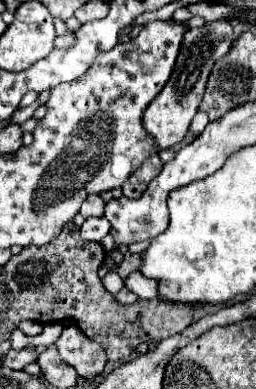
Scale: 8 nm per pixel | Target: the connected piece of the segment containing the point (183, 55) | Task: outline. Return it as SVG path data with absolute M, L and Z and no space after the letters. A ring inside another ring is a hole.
M216 20L216 22L204 24L202 28L190 28L186 32L182 50L178 54L178 60L176 60L176 66L174 66L174 72L172 72L168 84L148 104L148 108L144 112L144 128L146 128L148 136L154 140L156 152L180 144L182 138L188 134L188 126L190 126L194 114L198 112L210 70L218 58L228 54L232 40L234 40L232 26L228 20Z

